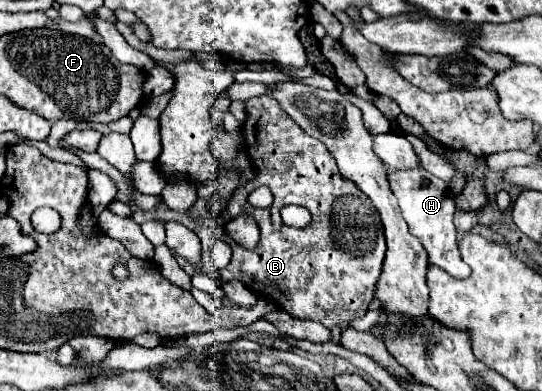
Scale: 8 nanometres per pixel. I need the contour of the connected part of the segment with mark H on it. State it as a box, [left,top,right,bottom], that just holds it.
[389,169,469,279]

